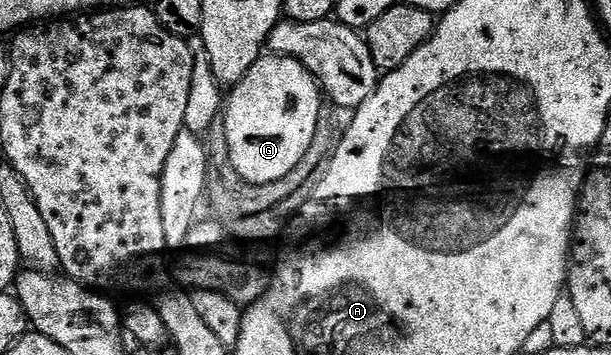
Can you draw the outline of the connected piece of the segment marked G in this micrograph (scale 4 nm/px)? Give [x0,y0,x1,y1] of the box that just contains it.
[222,56,322,184]

